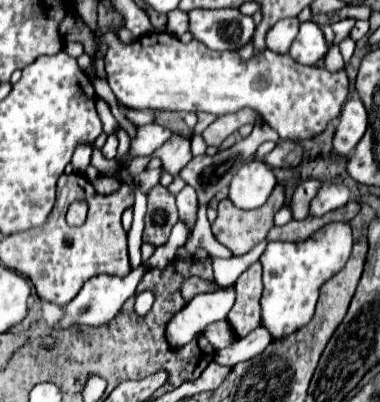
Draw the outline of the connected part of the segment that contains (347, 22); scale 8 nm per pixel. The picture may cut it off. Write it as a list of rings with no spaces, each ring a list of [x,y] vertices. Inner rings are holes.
[[[342,19],[342,21],[332,23],[332,29],[334,29],[334,35],[336,35],[336,41],[344,41],[344,39],[348,39],[352,27],[354,27],[354,19]]]

